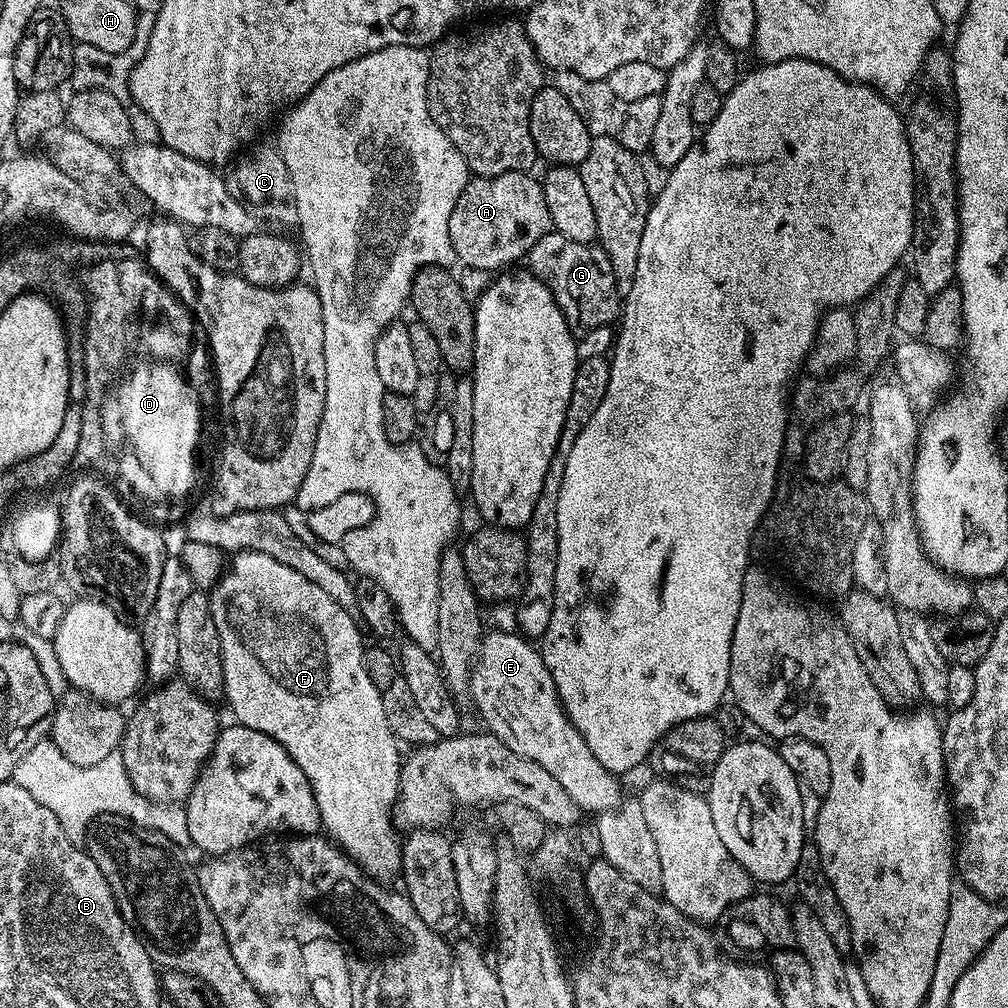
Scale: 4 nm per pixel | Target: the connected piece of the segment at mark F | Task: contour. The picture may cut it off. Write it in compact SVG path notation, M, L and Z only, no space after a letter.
M237 552L231 557L226 571L216 581L208 597L210 614L214 618L214 626L218 630L220 649L222 650L222 674L224 675L223 697L227 700L234 715L235 723L245 724L254 730L262 730L262 734L270 734L274 742L278 742L298 762L298 768L306 774L310 786L314 790L314 802L318 802L318 814L323 831L339 847L343 848L373 880L381 882L392 882L401 875L400 871L400 849L402 847L402 836L394 823L394 809L400 798L400 765L402 763L401 745L392 732L386 720L383 709L383 698L381 692L370 682L370 674L366 674L364 665L364 650L366 641L360 637L361 625L357 617L347 612L330 594L325 594L321 588L314 586L310 578L302 578L298 570L290 570L290 566L282 566L270 554L258 554L257 552Z

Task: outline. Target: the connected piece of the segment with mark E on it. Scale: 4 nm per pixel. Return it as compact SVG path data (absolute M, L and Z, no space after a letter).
M492 630L483 637L482 651L472 666L470 700L476 703L489 733L510 746L514 754L538 762L574 798L581 813L599 814L620 807L620 784L590 754L590 746L565 714L554 678L540 657L540 648L516 632Z

